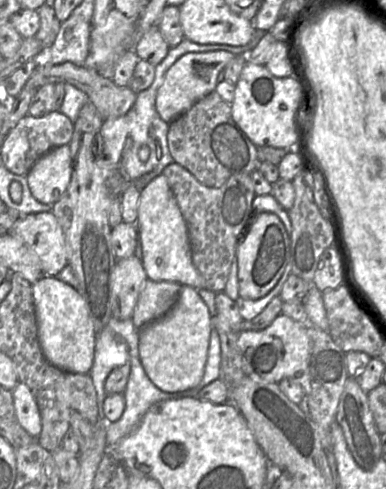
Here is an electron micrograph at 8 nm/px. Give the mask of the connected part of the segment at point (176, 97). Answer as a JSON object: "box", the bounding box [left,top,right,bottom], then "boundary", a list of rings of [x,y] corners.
{"box":[156,51,235,123],"boundary":[[[227,51],[187,53],[181,56],[166,72],[157,90],[156,110],[160,118],[171,123],[188,111],[197,101],[215,91],[218,74],[235,57]]]}

